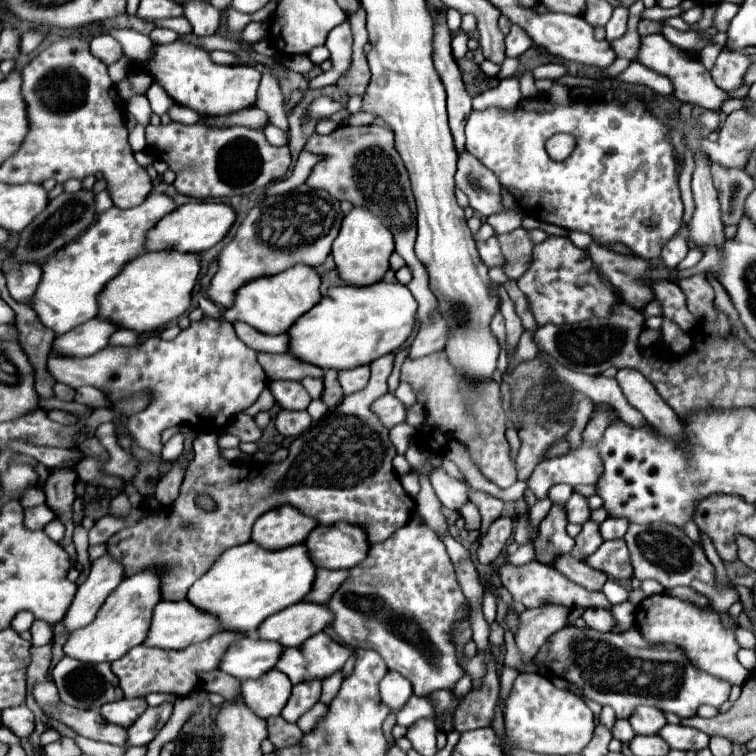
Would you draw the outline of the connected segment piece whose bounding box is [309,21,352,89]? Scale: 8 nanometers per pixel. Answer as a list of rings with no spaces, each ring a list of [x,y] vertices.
[[[348,21],[338,25],[326,39],[326,49],[330,51],[332,69],[326,73],[320,73],[320,79],[312,79],[309,82],[309,89],[318,89],[326,85],[336,85],[340,77],[348,73],[350,61],[352,61],[352,33]]]

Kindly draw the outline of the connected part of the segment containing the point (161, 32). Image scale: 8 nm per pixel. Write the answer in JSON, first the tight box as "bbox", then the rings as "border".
{"bbox":[150,27,178,45],"border":[[[156,27],[154,31],[152,31],[152,37],[150,37],[156,45],[160,45],[160,43],[172,43],[172,41],[176,41],[178,39],[178,33],[176,31],[172,31],[172,29],[164,29],[164,27]]]}

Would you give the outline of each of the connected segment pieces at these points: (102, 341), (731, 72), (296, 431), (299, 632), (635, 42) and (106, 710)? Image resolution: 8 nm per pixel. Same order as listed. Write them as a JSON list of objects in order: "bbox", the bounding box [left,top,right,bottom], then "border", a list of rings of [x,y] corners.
[{"bbox":[52,319,118,357],"border":[[[90,319],[88,323],[82,323],[80,327],[74,327],[72,331],[58,335],[52,343],[52,351],[56,355],[66,357],[88,357],[96,351],[104,349],[108,345],[108,337],[118,327],[104,321],[104,319]]]},{"bbox":[712,53,750,89],"border":[[[720,53],[714,67],[712,67],[712,79],[714,83],[724,89],[736,89],[742,85],[742,75],[750,67],[750,59],[740,53]]]},{"bbox":[276,409,312,437],"border":[[[280,409],[276,415],[276,429],[284,437],[296,437],[302,435],[312,423],[312,417],[308,411],[288,411]]]},{"bbox":[256,603,332,647],"border":[[[294,603],[284,611],[268,617],[256,631],[258,639],[276,641],[284,647],[300,647],[308,637],[320,633],[332,621],[326,605]]]},{"bbox":[612,1,644,61],"border":[[[636,1],[630,7],[630,15],[628,15],[628,29],[620,39],[612,41],[612,47],[616,51],[618,57],[628,57],[630,61],[636,59],[636,51],[640,47],[640,35],[638,35],[638,23],[640,23],[640,13],[644,11],[642,1]]]},{"bbox":[102,699,148,729],"border":[[[120,699],[114,703],[102,705],[102,717],[110,723],[116,723],[124,729],[128,729],[144,711],[148,709],[148,703],[144,699]]]}]

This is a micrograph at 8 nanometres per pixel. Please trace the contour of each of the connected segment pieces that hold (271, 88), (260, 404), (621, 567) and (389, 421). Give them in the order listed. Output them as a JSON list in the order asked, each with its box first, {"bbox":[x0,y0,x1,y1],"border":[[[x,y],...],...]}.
[{"bbox":[256,73,288,131],"border":[[[270,73],[263,74],[258,89],[258,101],[256,107],[266,111],[268,121],[284,131],[288,131],[288,121],[284,117],[286,105],[284,105],[284,95],[280,89],[278,79],[274,79]]]},{"bbox":[244,387,275,416],"border":[[[266,387],[259,396],[259,398],[257,399],[257,401],[244,412],[250,416],[255,416],[261,411],[270,410],[274,404],[275,404],[274,397],[269,387]]]},{"bbox":[586,539,632,579],"border":[[[624,539],[604,541],[598,547],[598,551],[588,557],[586,563],[590,567],[606,573],[612,579],[630,579],[632,577],[632,561],[630,561]]]},{"bbox":[372,393,406,429],"border":[[[390,393],[382,395],[380,399],[376,399],[376,403],[372,403],[372,413],[376,413],[380,423],[384,423],[384,427],[388,429],[406,419],[406,407]]]}]

